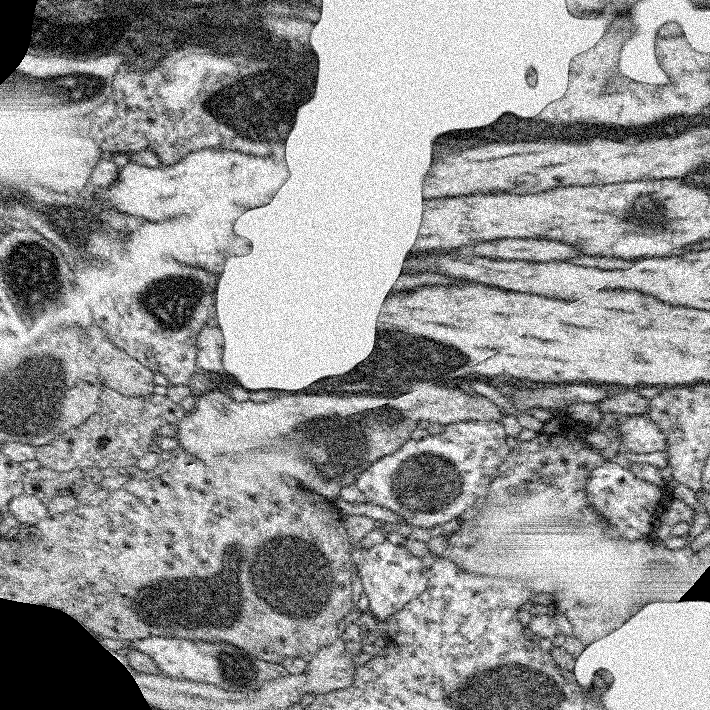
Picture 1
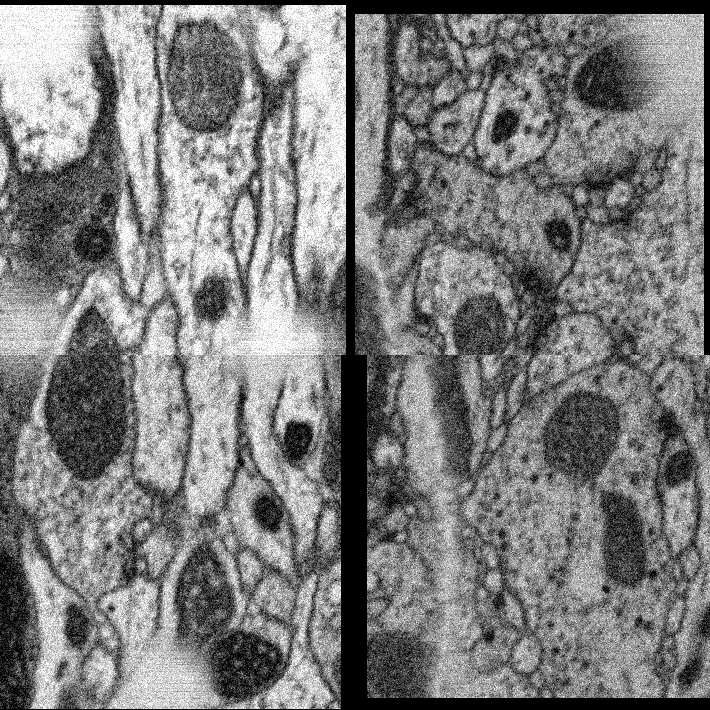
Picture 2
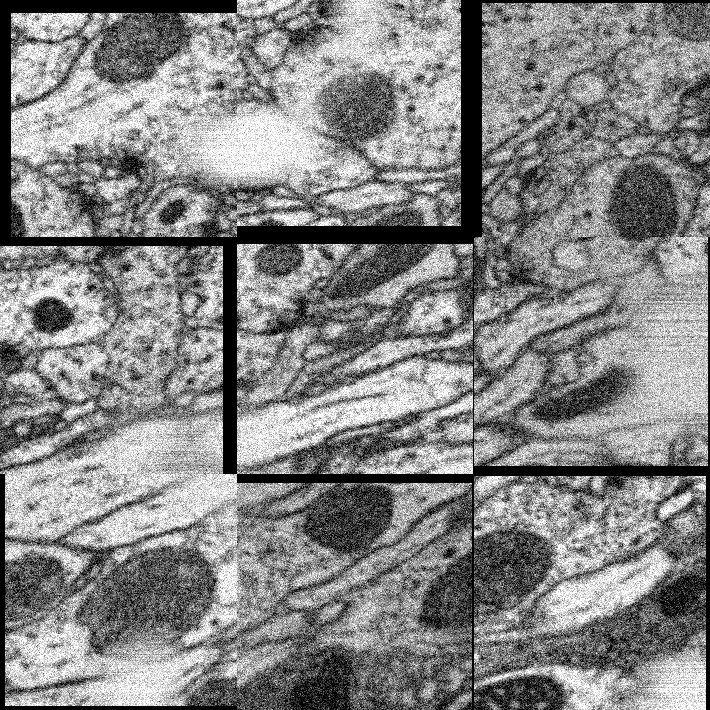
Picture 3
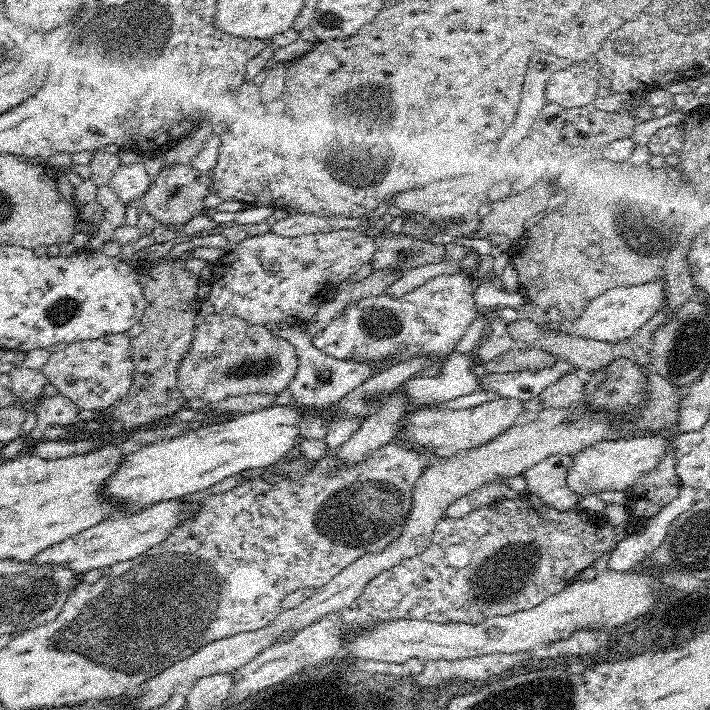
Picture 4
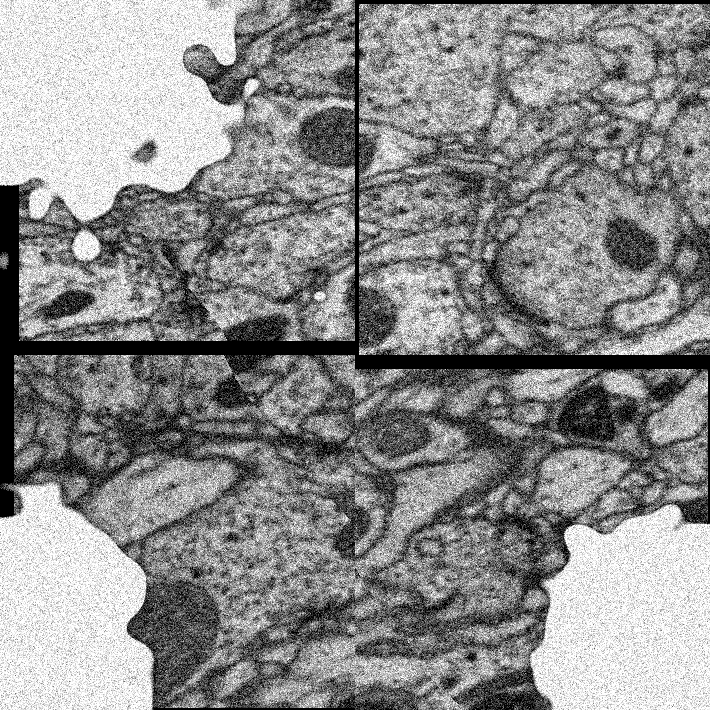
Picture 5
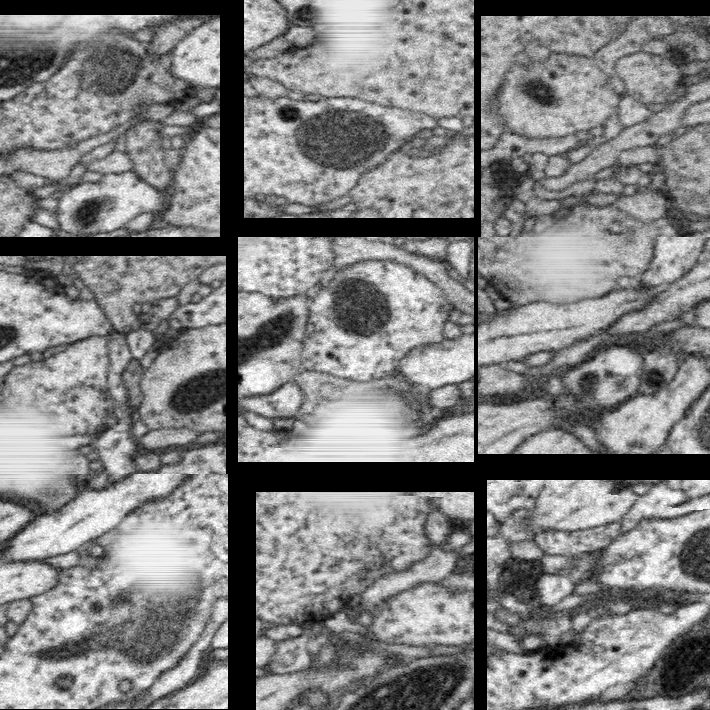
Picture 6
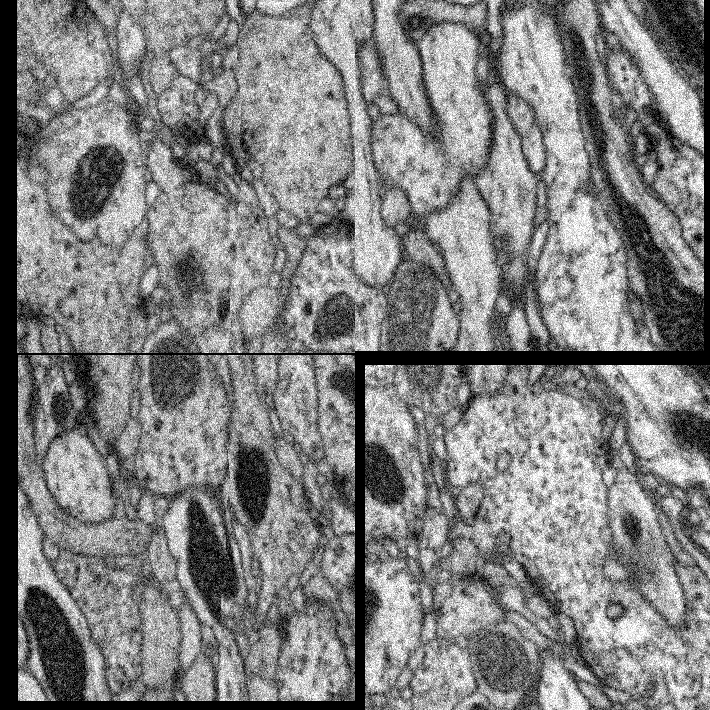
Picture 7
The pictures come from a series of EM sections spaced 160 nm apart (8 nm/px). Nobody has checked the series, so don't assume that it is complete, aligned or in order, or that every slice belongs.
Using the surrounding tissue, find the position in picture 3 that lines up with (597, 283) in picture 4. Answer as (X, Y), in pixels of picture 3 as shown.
(587, 273)

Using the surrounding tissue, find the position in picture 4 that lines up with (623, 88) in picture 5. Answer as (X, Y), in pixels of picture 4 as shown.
(632, 97)

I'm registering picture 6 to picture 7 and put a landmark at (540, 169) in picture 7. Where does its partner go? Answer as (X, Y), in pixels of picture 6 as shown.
(549, 552)

